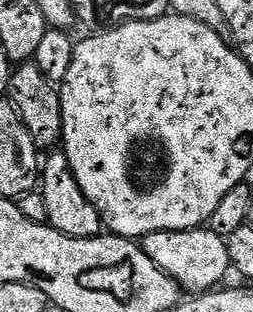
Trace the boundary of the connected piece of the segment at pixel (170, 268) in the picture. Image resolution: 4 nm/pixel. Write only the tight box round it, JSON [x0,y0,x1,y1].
[139,229,231,293]

